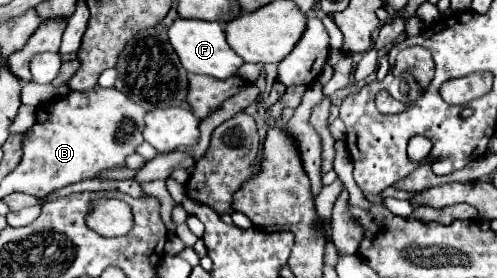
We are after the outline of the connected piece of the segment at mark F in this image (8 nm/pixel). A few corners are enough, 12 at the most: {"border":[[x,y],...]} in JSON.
{"border":[[178,18],[170,44],[192,74],[224,80],[244,64],[218,22]]}

